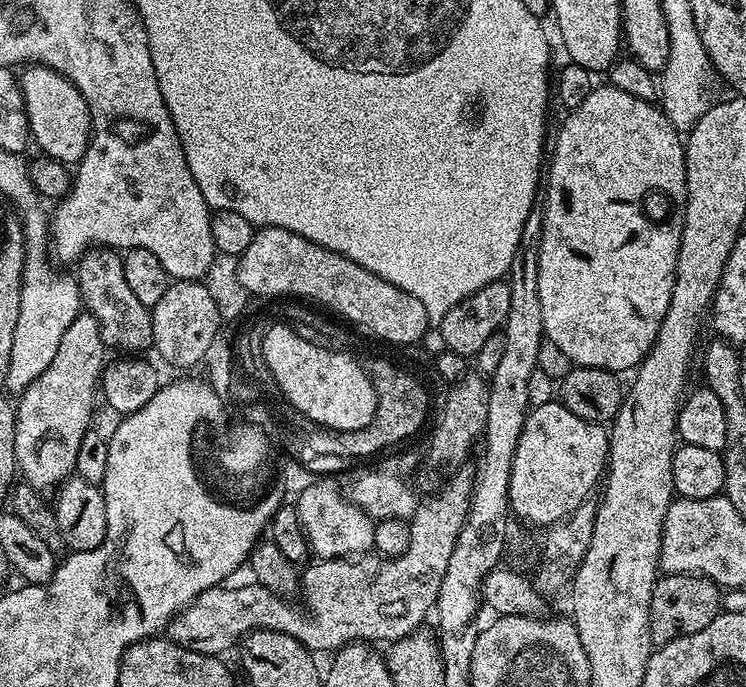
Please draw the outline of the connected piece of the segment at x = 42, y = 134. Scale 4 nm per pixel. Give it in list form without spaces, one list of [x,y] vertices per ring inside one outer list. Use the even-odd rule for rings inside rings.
[[[44,64],[25,67],[18,79],[26,106],[28,129],[32,131],[35,147],[37,144],[43,155],[63,164],[79,164],[81,158],[88,155],[88,141],[92,139],[92,119],[86,98],[82,98],[80,91],[65,76]]]

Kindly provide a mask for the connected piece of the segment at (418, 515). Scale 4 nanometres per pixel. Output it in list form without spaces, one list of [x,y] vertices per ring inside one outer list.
[[[457,470],[428,501],[417,503],[416,512],[410,517],[410,546],[400,556],[381,558],[376,554],[365,554],[359,558],[343,560],[317,559],[309,563],[302,572],[302,593],[304,592],[303,612],[295,608],[291,599],[276,596],[261,584],[247,582],[241,588],[217,586],[198,594],[191,602],[172,617],[166,629],[167,639],[191,652],[203,656],[220,656],[237,647],[249,632],[265,628],[282,634],[290,634],[313,654],[319,652],[335,653],[346,644],[360,642],[391,642],[409,636],[429,619],[435,609],[438,590],[442,590],[442,578],[446,578],[446,566],[450,566],[450,554],[458,542],[458,534],[468,517],[468,507],[472,501],[473,473]]]

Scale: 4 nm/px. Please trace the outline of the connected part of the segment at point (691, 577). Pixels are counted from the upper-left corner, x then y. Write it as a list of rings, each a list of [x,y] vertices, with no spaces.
[[[664,574],[657,579],[650,598],[650,634],[653,645],[669,644],[683,636],[706,630],[722,611],[722,589],[714,581],[695,574]]]

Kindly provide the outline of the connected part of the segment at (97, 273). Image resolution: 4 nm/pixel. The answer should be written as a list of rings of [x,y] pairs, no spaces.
[[[94,248],[86,252],[77,263],[76,281],[80,288],[81,303],[85,311],[99,324],[99,333],[107,349],[130,354],[149,351],[153,342],[151,309],[142,305],[127,285],[123,257],[113,249]]]

